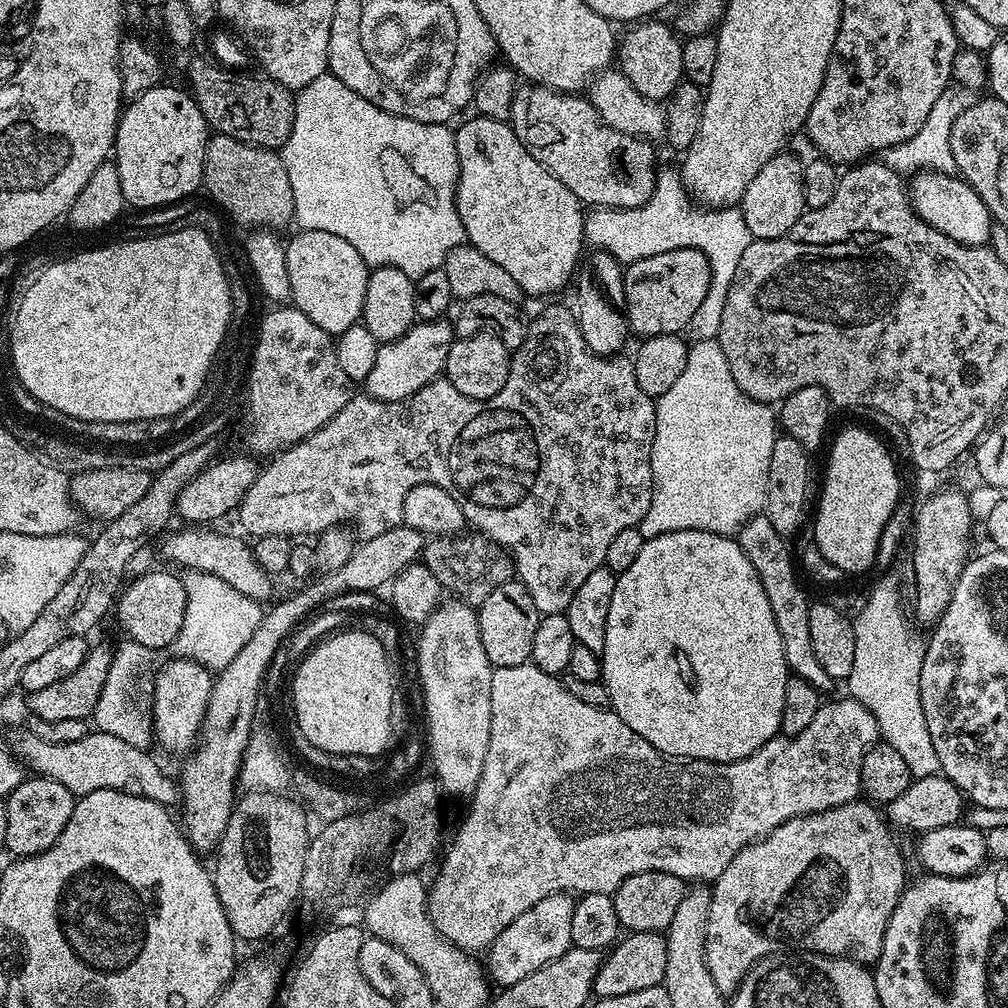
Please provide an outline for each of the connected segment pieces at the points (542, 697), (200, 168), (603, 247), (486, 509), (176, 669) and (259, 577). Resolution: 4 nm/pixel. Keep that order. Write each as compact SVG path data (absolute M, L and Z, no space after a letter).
M531 662L516 666L502 666L492 669L490 682L490 746L486 746L486 762L482 766L482 774L475 792L470 797L472 809L468 817L460 824L456 832L456 841L443 853L444 862L440 866L440 873L436 881L431 881L428 888L428 913L437 930L457 948L476 950L487 949L489 944L518 918L518 914L526 914L534 902L542 902L555 892L569 894L583 894L586 892L615 892L626 878L643 872L665 872L682 878L685 882L714 882L730 866L730 862L742 849L750 846L755 840L769 836L782 822L792 820L796 816L818 814L822 810L830 810L834 806L849 804L861 795L860 775L864 755L877 743L880 731L876 725L874 714L866 710L857 700L843 698L821 703L818 714L814 714L814 722L802 730L797 736L777 734L767 740L758 751L741 760L719 764L709 760L686 760L663 756L658 749L650 746L646 738L634 734L622 718L612 711L611 707L599 708L586 706L570 690L566 690L563 679L559 675L538 670L538 666Z
M161 82L156 85L155 88L146 90L141 96L129 99L126 107L120 113L120 122L116 125L116 143L114 145L114 163L118 170L118 178L122 181L122 194L124 195L125 201L129 205L132 204L136 208L144 208L143 210L155 210L163 208L170 204L183 201L184 196L188 196L197 187L201 187L204 178L204 151L208 145L210 139L210 129L207 120L204 119L202 110L196 105L195 100L192 99L191 95L183 87L171 88L167 82Z
M664 167L657 171L654 194L642 206L589 211L584 221L584 239L593 249L610 253L624 266L654 254L666 254L666 250L697 248L708 260L712 281L690 325L693 341L715 340L719 337L722 306L726 306L730 282L734 282L734 270L738 270L742 250L746 250L746 246L753 241L739 207L705 208L695 203L684 189L681 173L677 169L675 172L672 168Z
M552 304L544 308L528 324L528 333L522 346L512 352L510 374L506 378L506 386L494 394L489 400L471 400L466 394L458 394L447 378L431 380L418 394L410 394L410 398L402 398L402 402L382 402L367 394L353 394L350 402L326 422L314 434L305 440L292 444L267 461L268 464L259 469L254 478L254 486L246 490L242 498L238 515L240 524L252 538L282 534L289 538L316 538L321 532L351 526L364 540L372 539L394 527L404 524L402 502L406 502L406 494L419 484L437 484L446 490L458 502L465 521L472 524L477 533L489 536L496 544L501 544L512 557L515 579L524 584L534 600L537 610L546 616L567 613L570 598L580 589L582 582L594 570L604 567L606 550L618 533L627 528L640 525L642 518L650 510L652 501L652 447L656 433L656 400L638 386L636 366L627 355L596 356L588 349L582 338L582 330L576 321L576 313L571 307L563 308L560 304Z
M172 658L156 676L156 685L150 692L150 711L154 725L154 740L168 752L187 754L196 746L204 711L210 702L213 673L192 660Z
M188 528L186 530L188 531L169 531L163 537L165 540L160 544L160 552L170 563L181 564L181 569L184 570L214 574L214 578L222 578L222 582L234 586L234 590L238 590L238 594L246 594L246 598L251 600L268 602L273 599L273 577L256 560L253 545L247 539L244 539L245 541L239 540L238 537L227 536L224 532L208 532L212 530L200 528Z

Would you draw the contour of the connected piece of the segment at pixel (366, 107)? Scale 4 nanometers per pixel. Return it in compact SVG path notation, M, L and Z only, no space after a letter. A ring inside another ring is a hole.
M325 74L314 78L306 87L295 93L296 113L294 114L294 126L290 130L290 138L284 144L282 155L286 174L290 178L290 190L294 190L294 220L304 230L326 230L326 234L338 234L338 238L346 238L358 254L362 254L364 261L372 268L397 268L402 274L413 278L426 274L430 270L443 265L446 254L454 250L460 244L465 243L466 237L462 218L458 218L456 209L456 183L460 167L458 166L458 150L453 129L448 124L427 124L411 120L405 116L395 116L362 98L362 94L354 94L346 82L342 82L337 76Z

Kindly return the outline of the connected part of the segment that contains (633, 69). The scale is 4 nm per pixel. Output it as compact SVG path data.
M648 18L633 23L629 28L632 29L618 40L619 71L630 78L630 86L634 86L642 98L663 102L684 80L681 37L669 25L668 29L660 18Z

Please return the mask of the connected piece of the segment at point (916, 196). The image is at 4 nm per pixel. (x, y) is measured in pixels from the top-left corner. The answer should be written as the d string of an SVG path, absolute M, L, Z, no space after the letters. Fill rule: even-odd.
M920 170L910 180L910 203L916 213L942 234L959 244L984 246L992 235L992 216L986 202L956 174ZM913 179L913 180L912 180Z

